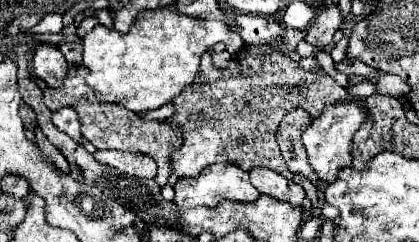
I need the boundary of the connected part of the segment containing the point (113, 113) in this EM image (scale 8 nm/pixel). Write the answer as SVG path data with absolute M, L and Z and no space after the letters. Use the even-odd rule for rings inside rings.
M71 67L63 87L59 89L45 89L43 101L51 111L57 111L61 107L73 107L79 113L81 121L81 133L97 147L97 149L117 149L117 151L139 151L149 155L157 163L157 175L155 181L165 187L167 179L171 175L169 161L171 153L181 145L181 131L175 129L175 125L167 125L165 121L147 121L141 119L137 113L125 109L123 105L105 105L101 103L93 89L85 83L87 69L85 67Z

